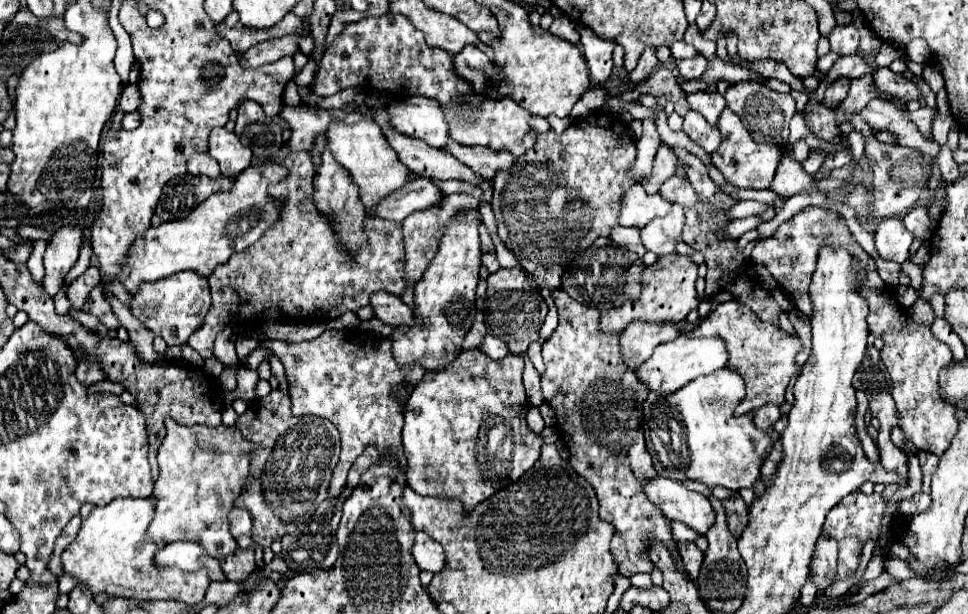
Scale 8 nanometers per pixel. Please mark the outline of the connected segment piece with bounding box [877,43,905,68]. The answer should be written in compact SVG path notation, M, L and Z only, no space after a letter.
M883 43L881 45L881 51L879 51L879 55L877 55L877 63L879 63L879 68L887 67L893 59L897 59L899 55L903 55L905 53L905 49L899 45L899 47L893 47L893 45L889 45L889 43Z

